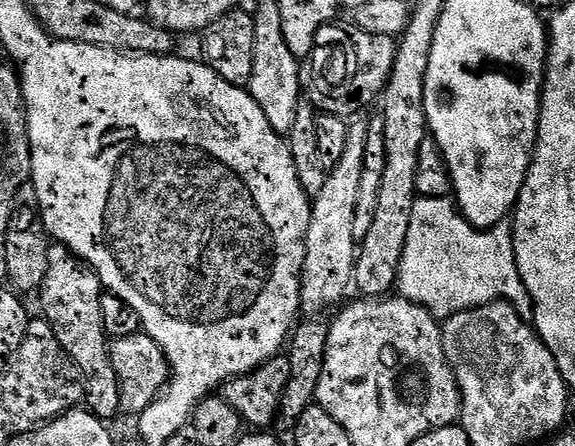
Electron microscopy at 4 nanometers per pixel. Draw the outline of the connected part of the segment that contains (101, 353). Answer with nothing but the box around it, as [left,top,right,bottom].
[41,245,121,421]

